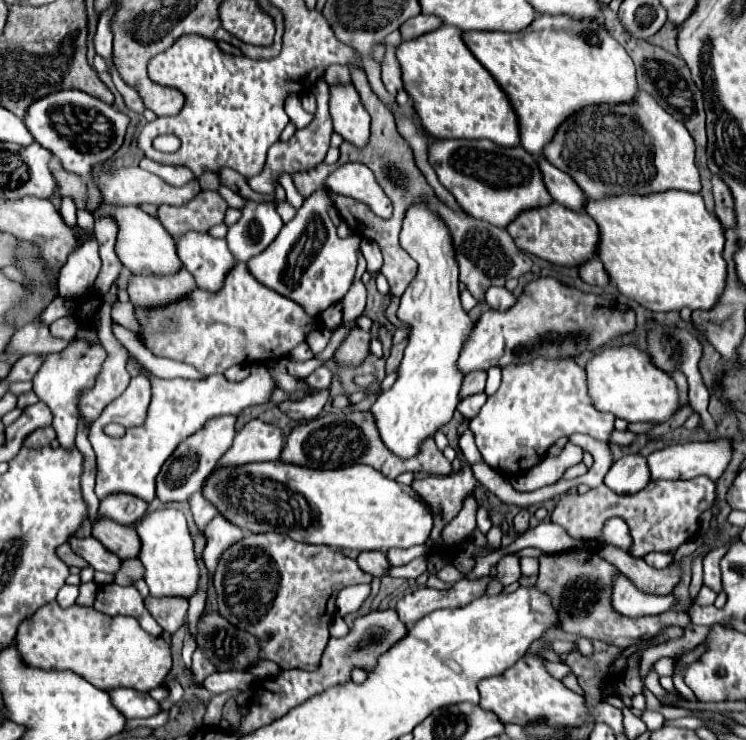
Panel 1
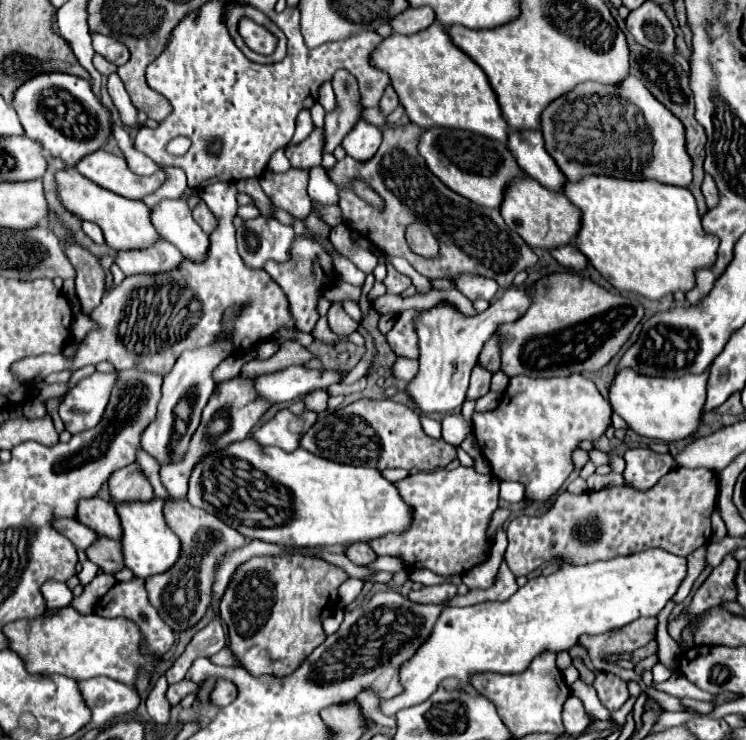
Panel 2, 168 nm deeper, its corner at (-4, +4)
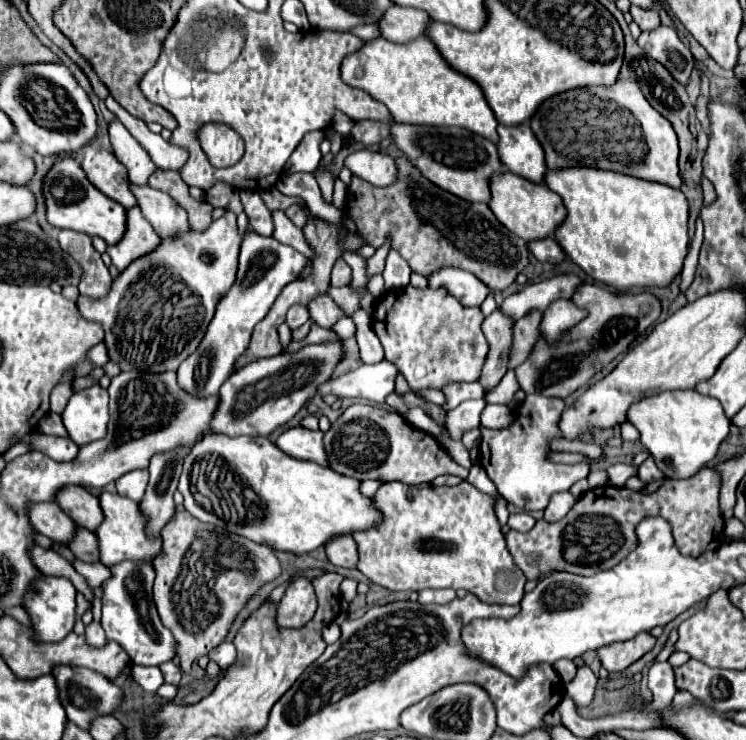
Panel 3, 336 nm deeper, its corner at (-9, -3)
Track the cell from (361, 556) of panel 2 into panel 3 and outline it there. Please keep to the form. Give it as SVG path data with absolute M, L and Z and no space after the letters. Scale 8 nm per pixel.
M333 536L329 544L325 544L325 552L331 564L343 568L357 566L357 544L351 536Z

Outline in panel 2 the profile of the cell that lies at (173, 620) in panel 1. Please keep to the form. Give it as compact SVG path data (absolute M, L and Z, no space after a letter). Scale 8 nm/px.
M186 499L166 501L164 515L172 531L182 541L182 553L172 569L168 569L162 575L146 579L146 591L148 591L148 601L156 607L160 617L170 625L174 633L180 633L196 625L206 613L210 603L210 585L214 581L214 567L218 565L220 557L226 551L244 545L246 539L236 529L220 521L216 515L204 513L204 509L188 505Z

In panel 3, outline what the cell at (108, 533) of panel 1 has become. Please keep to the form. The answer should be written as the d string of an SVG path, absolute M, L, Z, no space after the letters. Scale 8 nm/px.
M65 486L55 496L55 504L79 526L89 528L91 532L101 524L103 514L99 508L97 496L87 492L81 486Z

